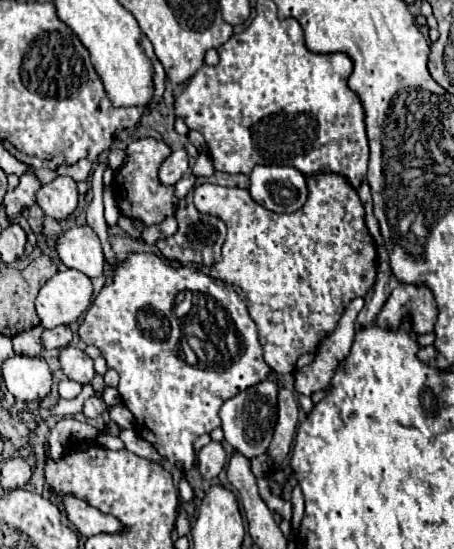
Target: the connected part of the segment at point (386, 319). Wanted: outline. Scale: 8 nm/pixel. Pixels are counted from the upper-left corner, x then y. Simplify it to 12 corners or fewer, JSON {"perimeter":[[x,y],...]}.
{"perimeter":[[398,284],[376,316],[398,328],[404,314],[412,332],[434,332],[438,308],[424,284]]}

